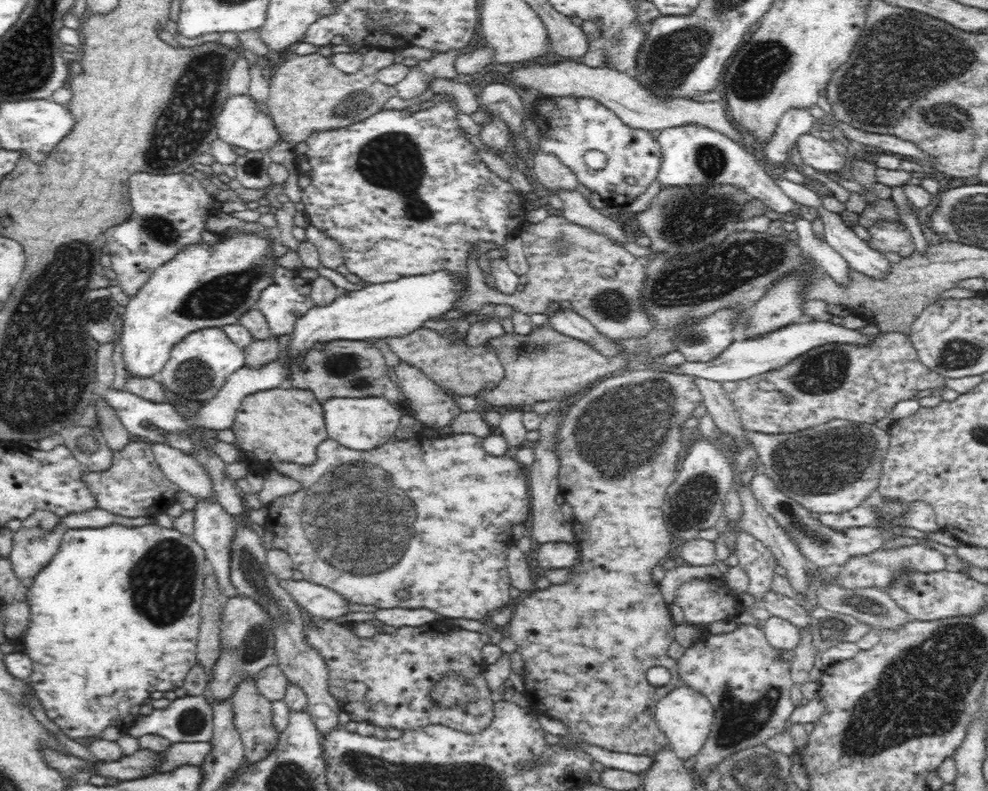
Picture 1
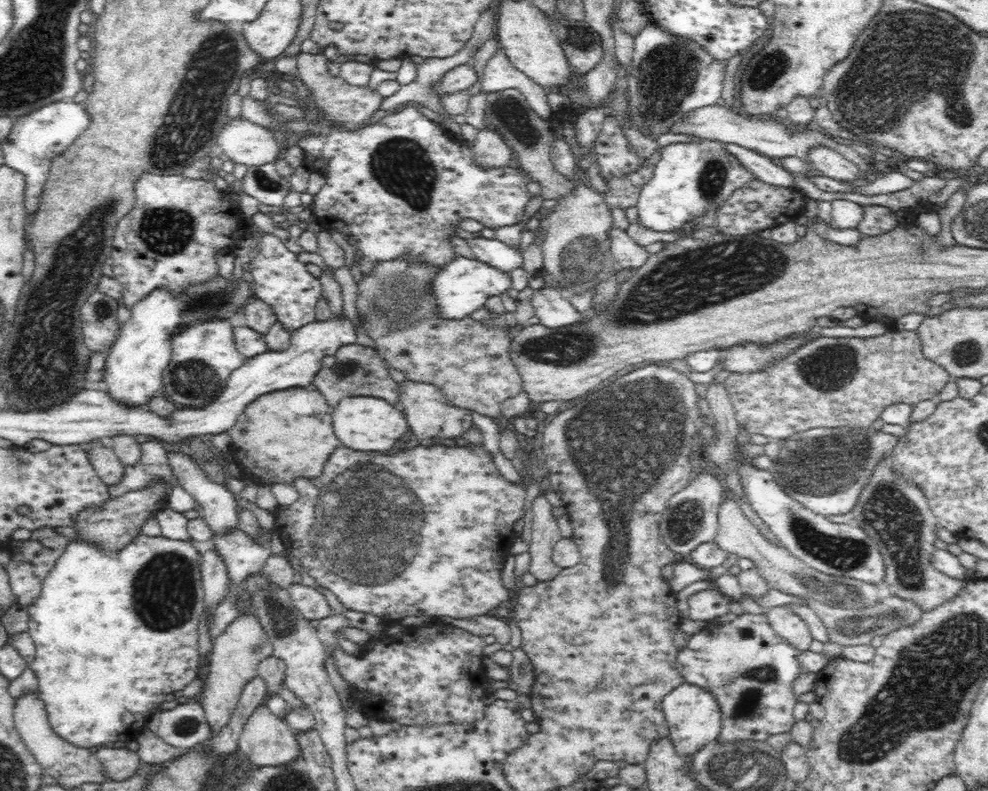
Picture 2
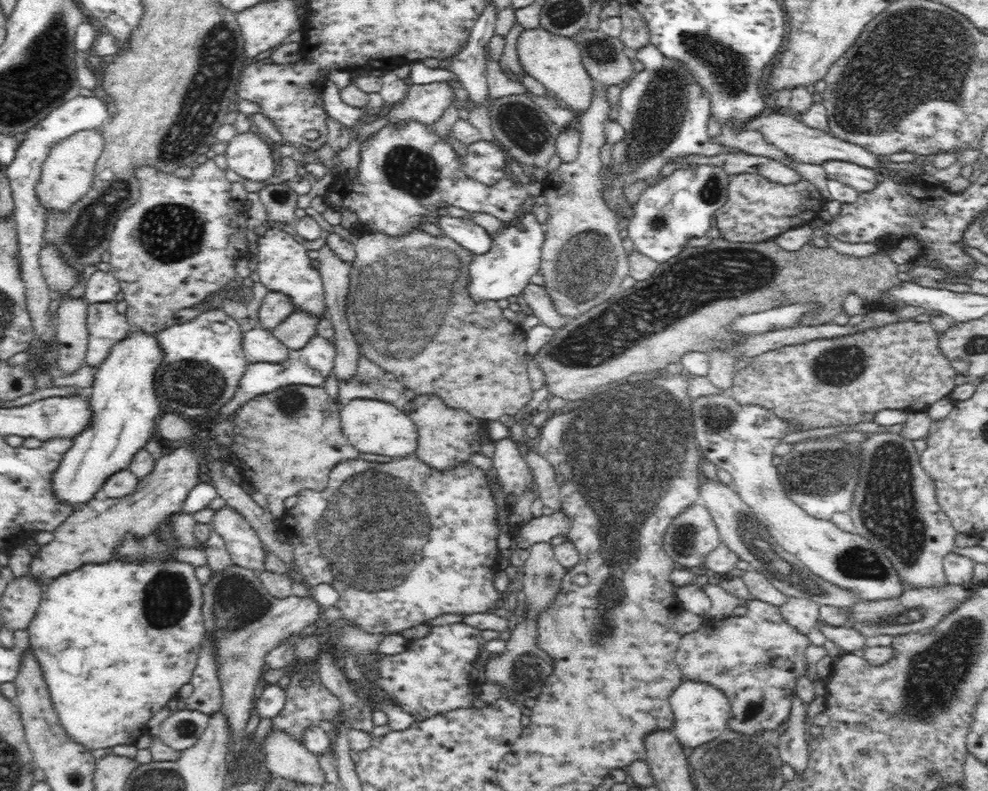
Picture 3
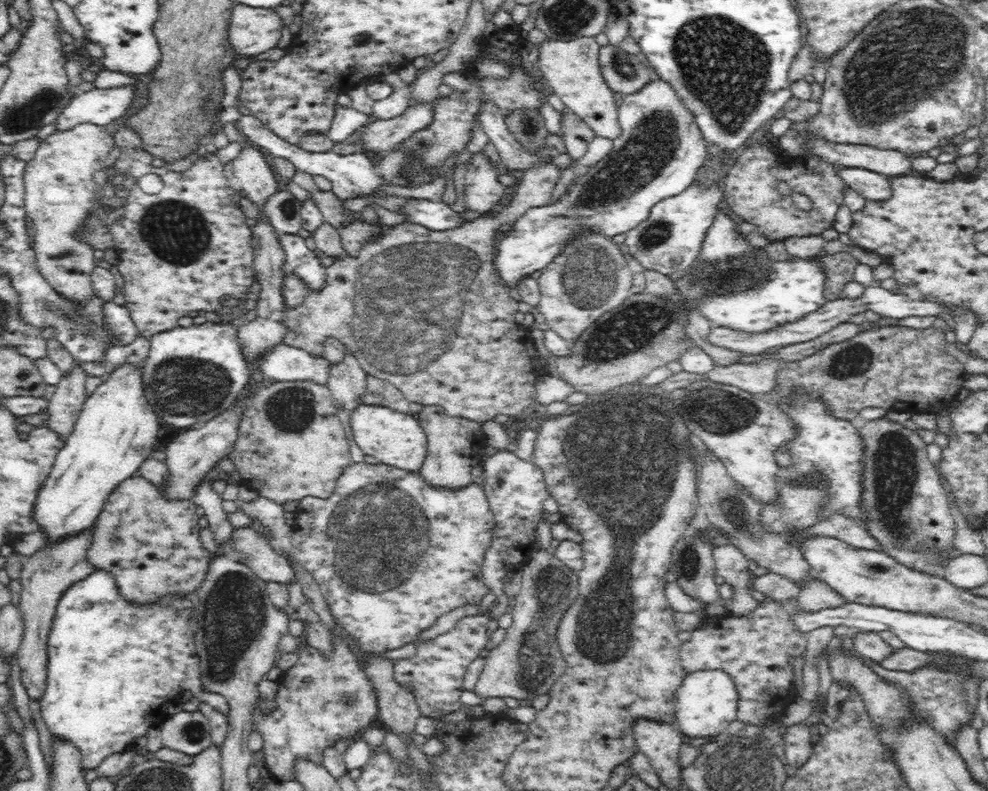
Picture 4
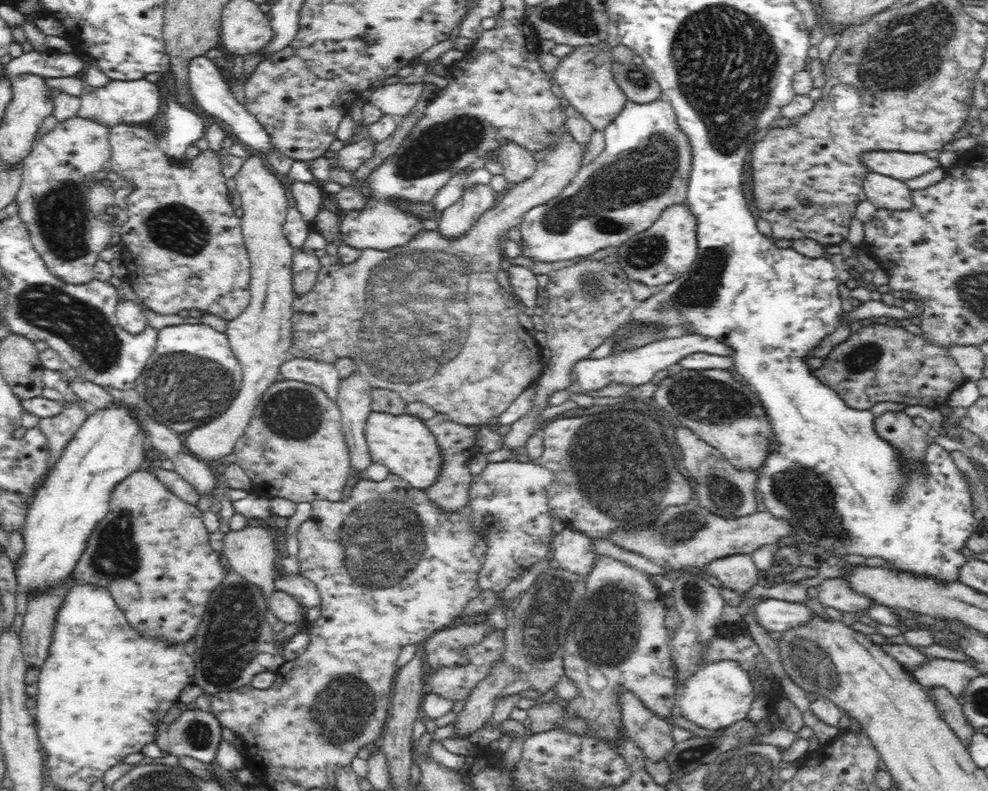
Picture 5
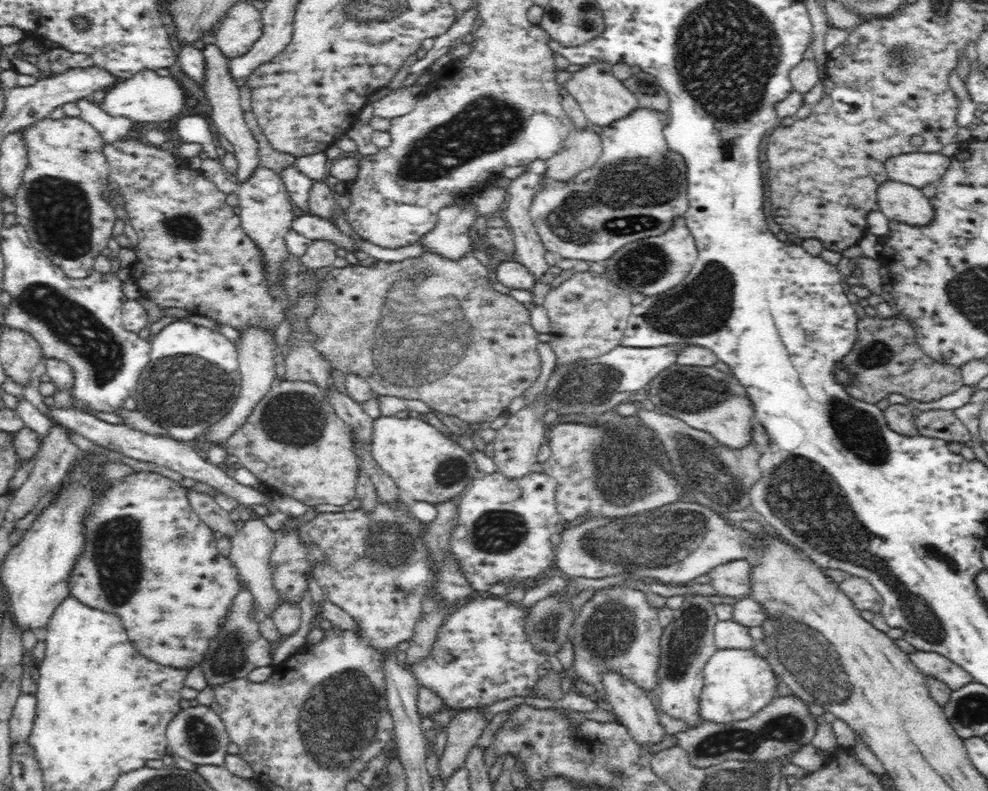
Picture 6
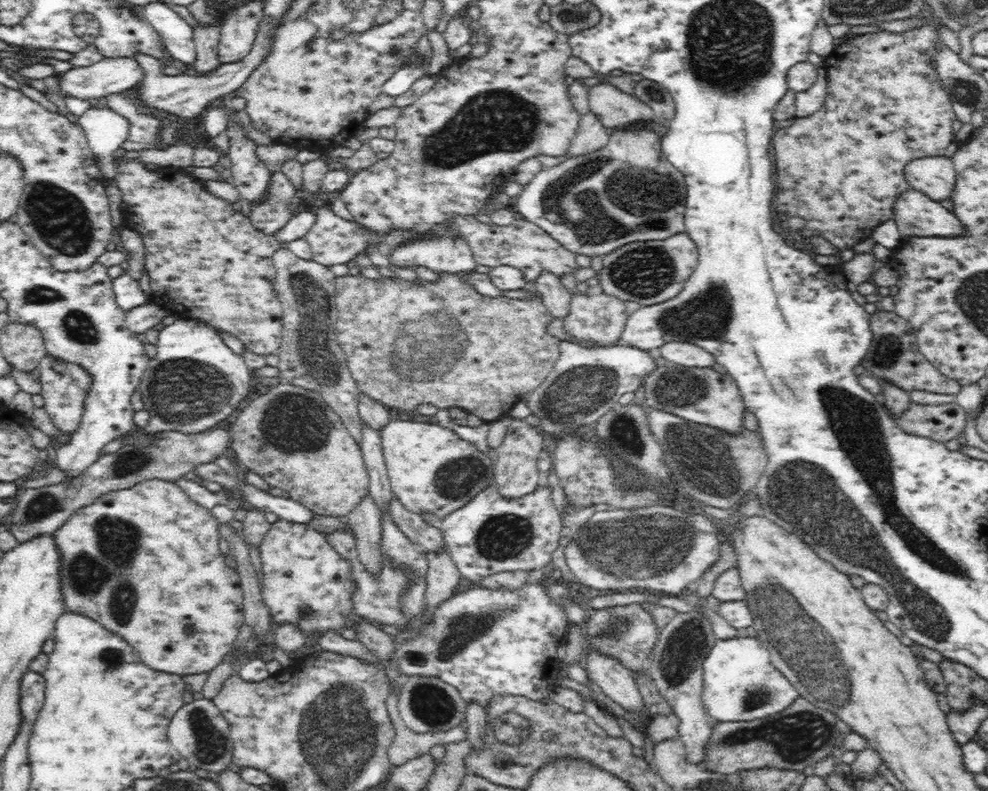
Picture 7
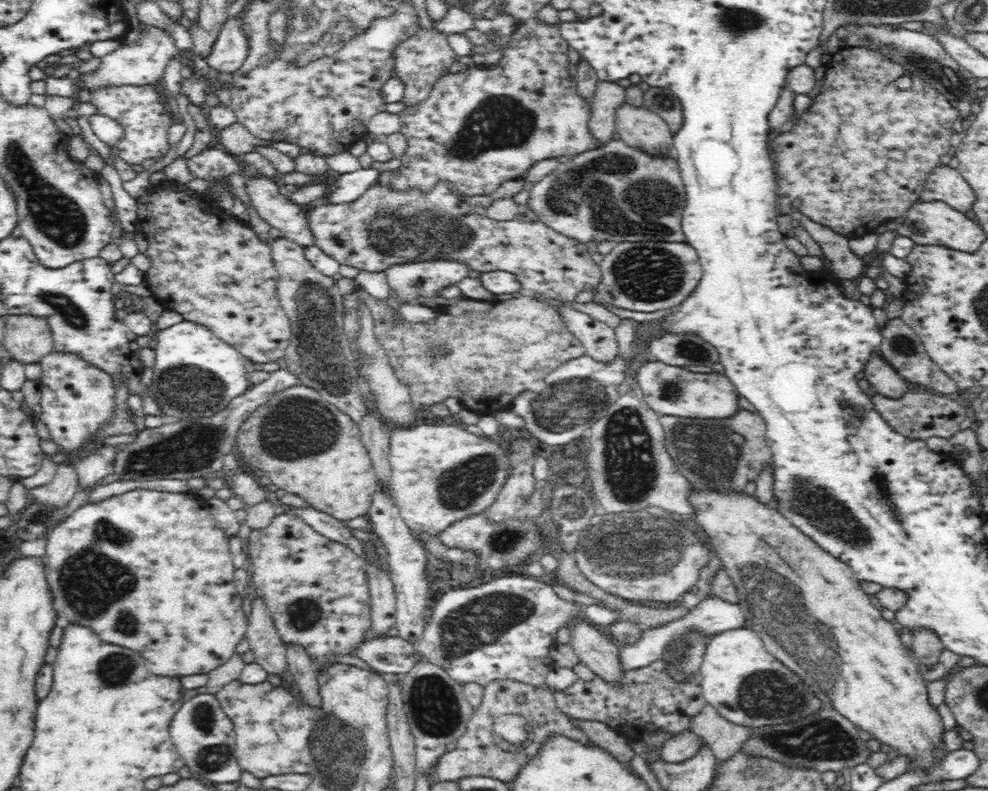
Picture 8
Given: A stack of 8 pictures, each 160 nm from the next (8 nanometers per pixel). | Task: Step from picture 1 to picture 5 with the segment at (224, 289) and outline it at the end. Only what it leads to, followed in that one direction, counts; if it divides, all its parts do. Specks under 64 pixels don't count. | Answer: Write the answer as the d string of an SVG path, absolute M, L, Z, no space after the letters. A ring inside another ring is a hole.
M108 406L90 413L76 432L76 436L64 448L60 460L56 461L46 484L37 490L25 516L20 531L25 545L22 559L15 564L15 575L21 592L47 591L70 577L80 556L86 550L94 527L106 516L109 502L116 486L134 472L141 471L150 462L147 457L147 435L133 412L125 406Z

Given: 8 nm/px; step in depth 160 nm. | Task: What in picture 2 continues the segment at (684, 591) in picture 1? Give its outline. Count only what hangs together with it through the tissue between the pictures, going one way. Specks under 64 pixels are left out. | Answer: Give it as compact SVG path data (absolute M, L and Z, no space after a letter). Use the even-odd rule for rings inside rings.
M716 588L692 594L686 604L686 615L692 620L709 621L730 612L729 599Z

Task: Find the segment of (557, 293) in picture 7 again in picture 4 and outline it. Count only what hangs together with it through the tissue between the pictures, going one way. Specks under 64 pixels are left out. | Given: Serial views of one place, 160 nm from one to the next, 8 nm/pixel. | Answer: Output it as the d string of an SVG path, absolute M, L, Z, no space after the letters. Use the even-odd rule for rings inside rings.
M482 101L478 116L479 123L489 142L492 142L500 154L501 162L510 170L518 174L532 168L538 161L538 157L526 152L507 129L507 124L500 109L492 101Z

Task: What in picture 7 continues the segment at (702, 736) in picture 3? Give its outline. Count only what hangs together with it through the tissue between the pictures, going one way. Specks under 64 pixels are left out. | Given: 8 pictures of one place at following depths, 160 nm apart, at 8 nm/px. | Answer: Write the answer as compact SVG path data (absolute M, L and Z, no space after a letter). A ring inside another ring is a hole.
M744 634L714 642L703 662L701 697L704 709L713 722L750 722L788 708L801 696L773 665L764 643Z

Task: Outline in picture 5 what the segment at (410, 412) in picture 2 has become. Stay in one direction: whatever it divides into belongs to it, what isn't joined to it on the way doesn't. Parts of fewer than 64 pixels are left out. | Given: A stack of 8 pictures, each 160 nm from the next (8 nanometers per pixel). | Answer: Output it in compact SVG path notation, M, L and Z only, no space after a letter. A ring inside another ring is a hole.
M437 413L434 418L424 421L426 427L431 430L438 441L438 447L442 451L442 464L438 480L434 486L426 490L426 495L432 503L442 511L459 511L468 505L470 486L473 475L468 464L475 454L477 438L470 426L464 426L453 422L448 415Z

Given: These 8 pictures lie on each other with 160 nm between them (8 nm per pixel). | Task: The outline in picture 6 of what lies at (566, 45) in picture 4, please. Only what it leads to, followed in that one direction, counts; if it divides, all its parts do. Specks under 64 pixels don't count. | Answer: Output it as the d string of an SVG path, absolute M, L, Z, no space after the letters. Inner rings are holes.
M608 62L582 65L580 70L572 72L572 78L564 84L568 94L576 99L590 124L602 127L610 126L612 122L628 116L633 110L641 107L634 93L614 77L608 68Z

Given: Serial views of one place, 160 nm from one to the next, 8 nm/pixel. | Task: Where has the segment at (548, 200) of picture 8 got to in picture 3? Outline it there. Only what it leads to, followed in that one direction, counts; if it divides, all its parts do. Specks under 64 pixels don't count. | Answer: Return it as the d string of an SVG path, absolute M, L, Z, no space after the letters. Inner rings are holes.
M650 43L636 50L635 58L636 61L644 64L644 70L635 74L631 81L621 86L620 107L618 114L615 116L616 121L624 127L626 136L619 143L614 143L612 147L612 163L610 166L603 168L602 174L603 180L606 181L604 188L602 188L606 203L613 212L617 212L617 217L626 215L628 218L634 216L634 209L623 195L622 189L624 187L640 179L647 180L646 187L649 187L666 178L660 175L660 169L671 158L675 159L685 154L712 157L720 153L734 152L734 148L730 148L728 152L724 145L708 141L710 93L706 93L706 90L698 86L693 74L691 74L690 70L687 70L686 66L676 62L673 58L666 57ZM524 214L518 224L505 227L497 234L493 235L493 243L486 254L474 255L469 264L469 277L467 282L467 291L470 293L474 302L497 301L508 296L516 296L523 292L526 285L530 282L533 274L540 272L541 268L541 250L545 239L544 224L538 223L534 214Z

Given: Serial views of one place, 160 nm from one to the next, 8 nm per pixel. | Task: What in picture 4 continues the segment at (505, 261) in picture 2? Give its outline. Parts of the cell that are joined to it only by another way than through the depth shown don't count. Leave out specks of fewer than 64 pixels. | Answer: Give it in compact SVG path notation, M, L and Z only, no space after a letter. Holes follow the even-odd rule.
M410 199L398 213L404 213L407 217L405 222L420 224L430 230L452 230L467 223L446 203L428 199Z

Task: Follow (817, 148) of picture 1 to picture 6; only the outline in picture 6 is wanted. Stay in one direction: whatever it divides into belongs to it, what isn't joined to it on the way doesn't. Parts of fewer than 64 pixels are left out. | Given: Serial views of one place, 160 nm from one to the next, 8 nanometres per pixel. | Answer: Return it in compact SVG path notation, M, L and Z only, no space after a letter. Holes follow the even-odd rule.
M881 182L877 199L879 211L894 221L921 227L929 225L936 216L930 199L919 188L903 182Z

